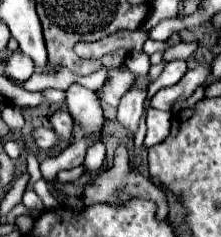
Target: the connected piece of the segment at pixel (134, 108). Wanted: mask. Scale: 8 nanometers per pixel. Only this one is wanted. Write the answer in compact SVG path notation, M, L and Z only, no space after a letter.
M133 87L129 89L121 101L119 101L119 113L117 121L131 133L135 135L139 127L139 119L145 113L145 99L147 99L147 87Z

